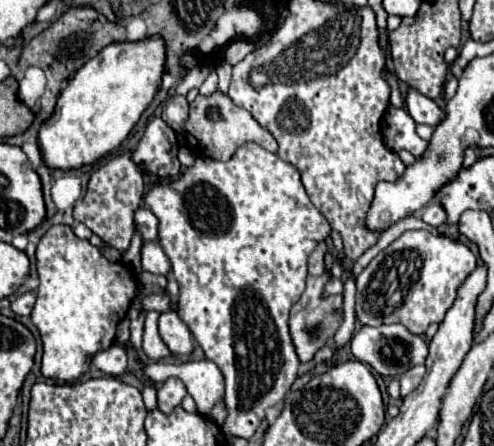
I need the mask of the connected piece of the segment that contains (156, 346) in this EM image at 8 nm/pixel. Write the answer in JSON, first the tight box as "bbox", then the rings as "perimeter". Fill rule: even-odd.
{"bbox":[142,311,170,359],"perimeter":[[[148,311],[144,325],[142,349],[150,359],[164,359],[170,355],[170,349],[166,347],[166,343],[162,343],[162,337],[158,335],[158,315],[158,311]]]}

